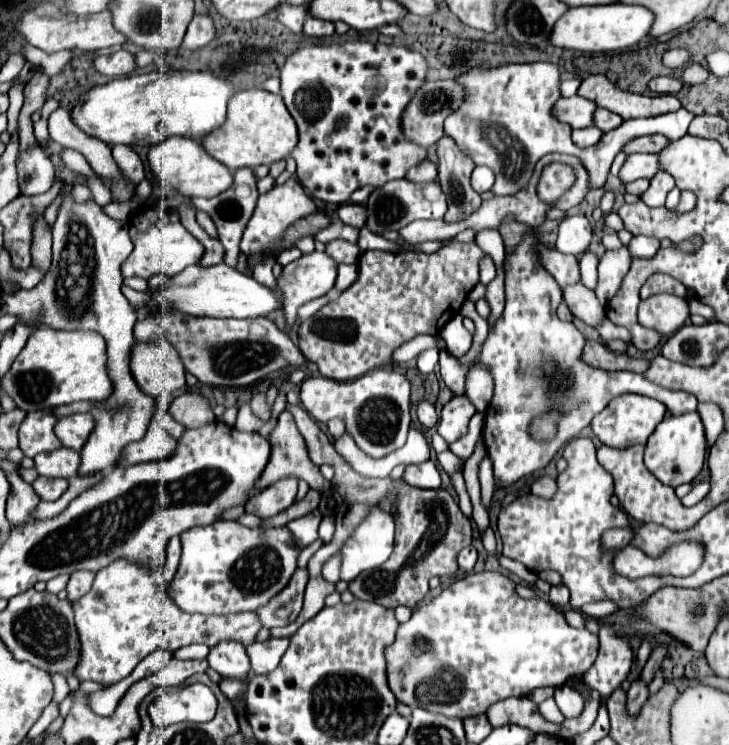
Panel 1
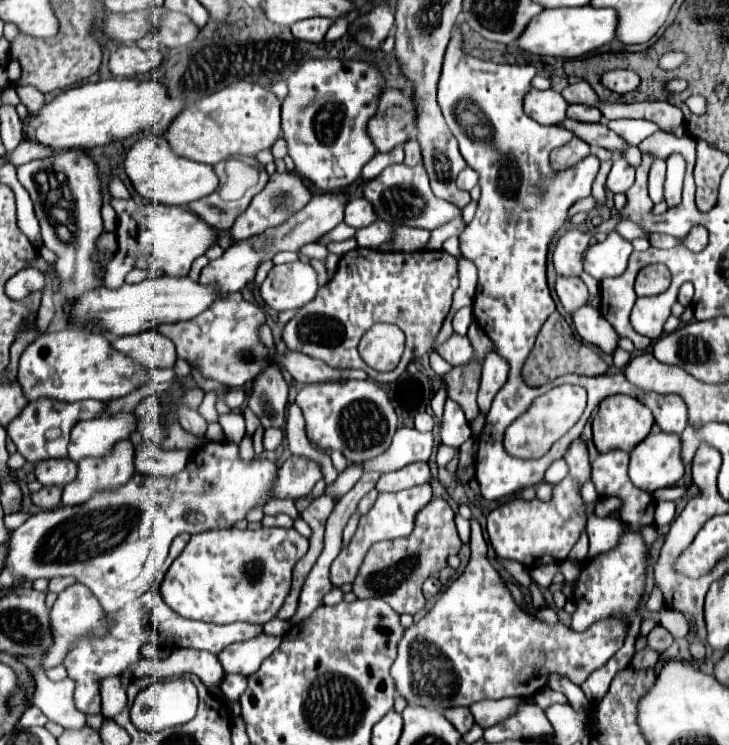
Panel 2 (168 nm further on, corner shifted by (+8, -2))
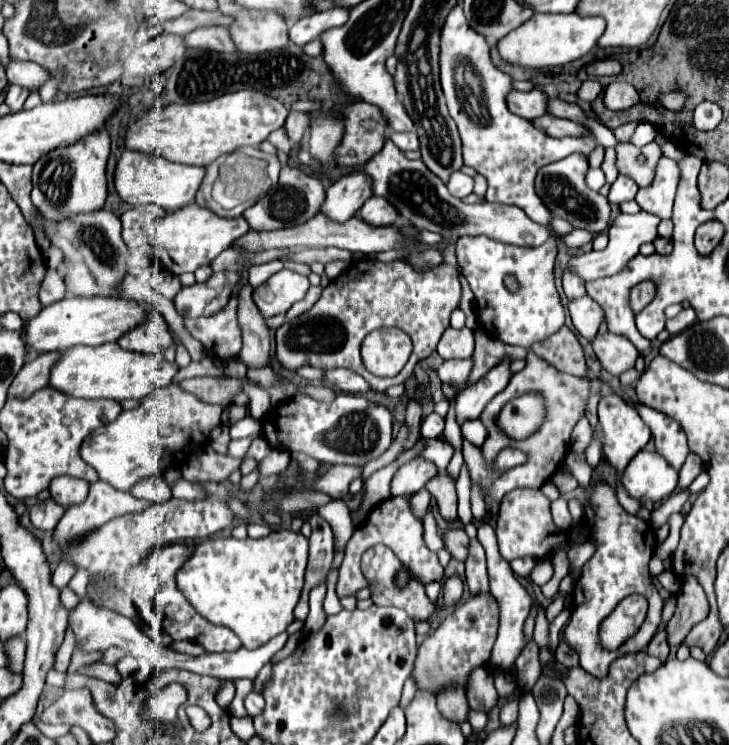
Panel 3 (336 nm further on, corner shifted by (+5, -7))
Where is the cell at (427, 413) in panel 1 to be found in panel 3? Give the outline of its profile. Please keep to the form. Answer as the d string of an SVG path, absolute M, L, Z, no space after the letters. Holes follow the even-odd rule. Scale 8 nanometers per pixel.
M430 413L428 417L424 417L424 421L420 425L422 437L440 437L442 429L444 429L444 419L436 413Z

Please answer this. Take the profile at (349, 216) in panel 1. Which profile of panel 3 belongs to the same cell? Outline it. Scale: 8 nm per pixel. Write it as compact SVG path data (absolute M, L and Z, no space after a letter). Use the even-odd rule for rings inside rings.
M370 197L364 203L364 207L358 211L358 215L372 225L392 225L400 217L398 211L394 209L394 205L382 197Z

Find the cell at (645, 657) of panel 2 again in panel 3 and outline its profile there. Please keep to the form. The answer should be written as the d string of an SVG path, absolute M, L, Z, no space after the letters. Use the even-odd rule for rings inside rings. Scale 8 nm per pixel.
M660 629L660 631L652 637L652 641L650 641L648 647L646 647L646 653L648 653L648 655L654 655L654 657L658 657L658 659L662 659L662 661L666 661L666 657L668 657L666 629Z

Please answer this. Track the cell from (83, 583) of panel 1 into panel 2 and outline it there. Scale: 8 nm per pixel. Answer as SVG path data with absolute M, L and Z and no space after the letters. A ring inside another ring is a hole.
M81 582L71 584L57 596L57 602L51 608L51 622L53 622L53 630L55 630L55 646L51 646L51 650L47 650L47 658L43 658L45 670L55 668L63 662L63 658L65 658L67 650L71 648L71 642L75 642L75 638L79 638L83 634L103 634L107 630L103 608L99 606L95 594Z

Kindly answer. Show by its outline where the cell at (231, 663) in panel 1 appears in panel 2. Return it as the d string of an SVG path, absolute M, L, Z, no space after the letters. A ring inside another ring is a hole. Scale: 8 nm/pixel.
M225 674L221 684L219 684L223 696L227 700L239 700L239 694L243 694L243 690L247 688L247 676L243 674Z

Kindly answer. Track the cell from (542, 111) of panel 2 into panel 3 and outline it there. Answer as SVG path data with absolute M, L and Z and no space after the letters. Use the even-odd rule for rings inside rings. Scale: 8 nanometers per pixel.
M532 89L528 93L510 91L506 95L506 105L514 115L520 115L524 119L536 119L538 115L546 115L546 93L540 89Z

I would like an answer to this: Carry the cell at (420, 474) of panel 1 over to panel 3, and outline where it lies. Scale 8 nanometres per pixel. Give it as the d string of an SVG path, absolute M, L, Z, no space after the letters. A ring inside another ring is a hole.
M414 457L406 465L398 469L398 473L392 479L392 495L408 495L420 491L430 477L436 475L436 465L430 459L424 457Z

